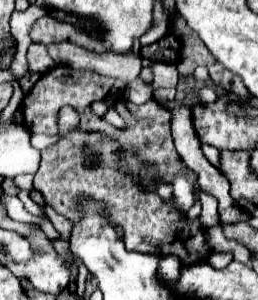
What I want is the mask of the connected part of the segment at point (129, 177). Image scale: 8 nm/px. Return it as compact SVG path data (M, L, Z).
M73 130L67 136L63 136L55 146L49 146L45 150L41 150L41 166L35 174L35 190L39 190L43 194L43 198L67 220L77 218L77 206L75 206L75 196L79 194L89 194L97 200L109 202L109 208L113 210L113 222L119 222L119 226L125 232L125 246L129 250L135 252L143 252L143 254L155 254L155 256L177 256L181 260L183 266L193 266L199 262L205 262L211 256L211 246L207 244L205 238L205 228L201 226L199 218L189 220L185 214L181 214L175 206L175 198L171 196L171 200L163 200L159 194L143 190L133 174L121 172L121 168L117 166L117 152L119 144L113 142L111 138L107 138L101 132L85 132L85 130Z

